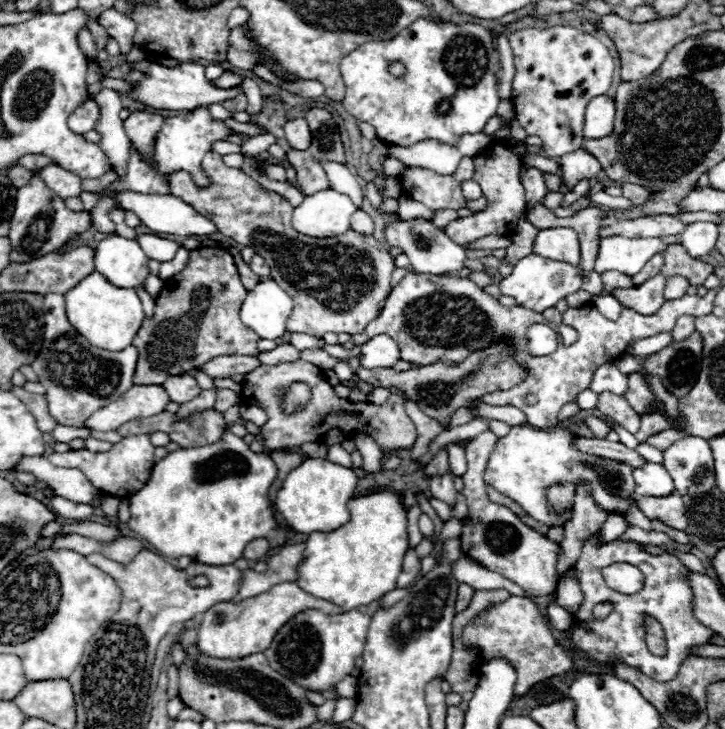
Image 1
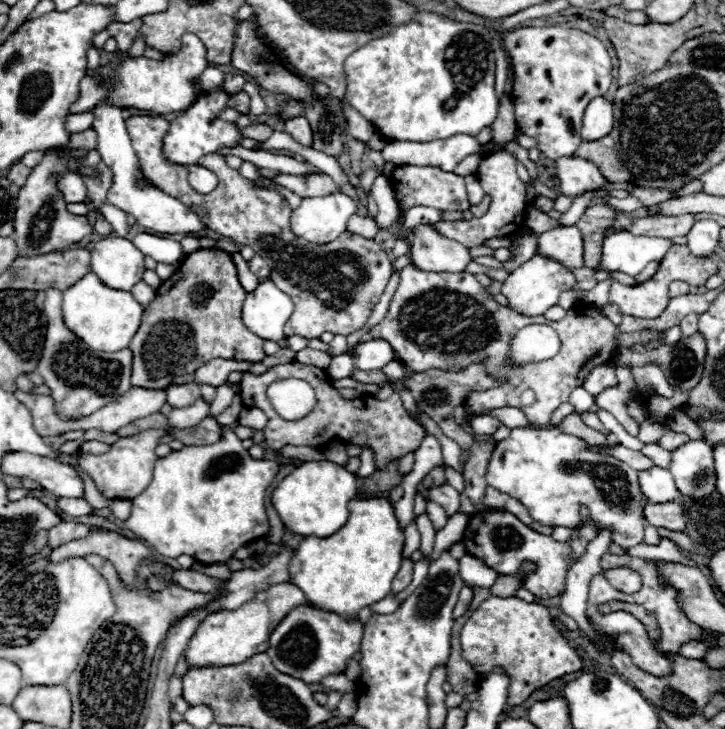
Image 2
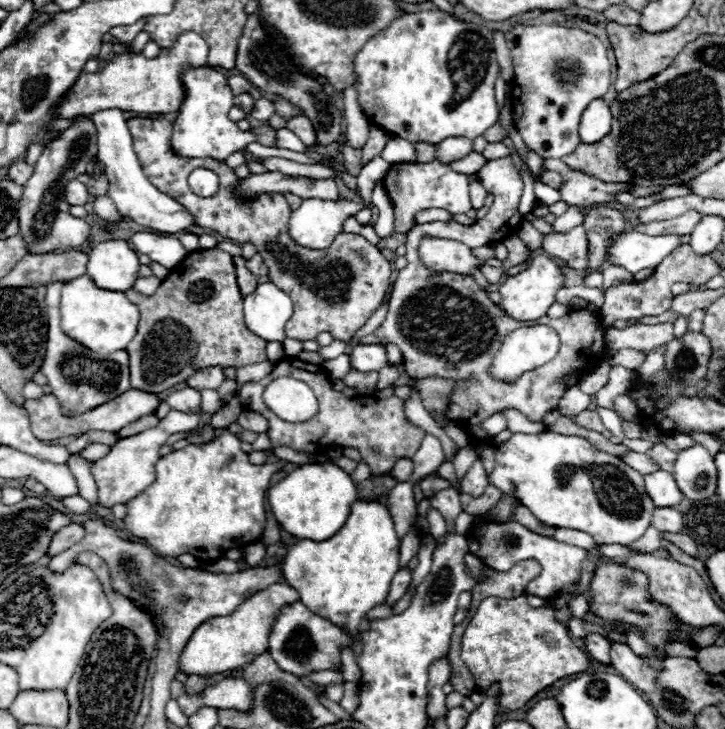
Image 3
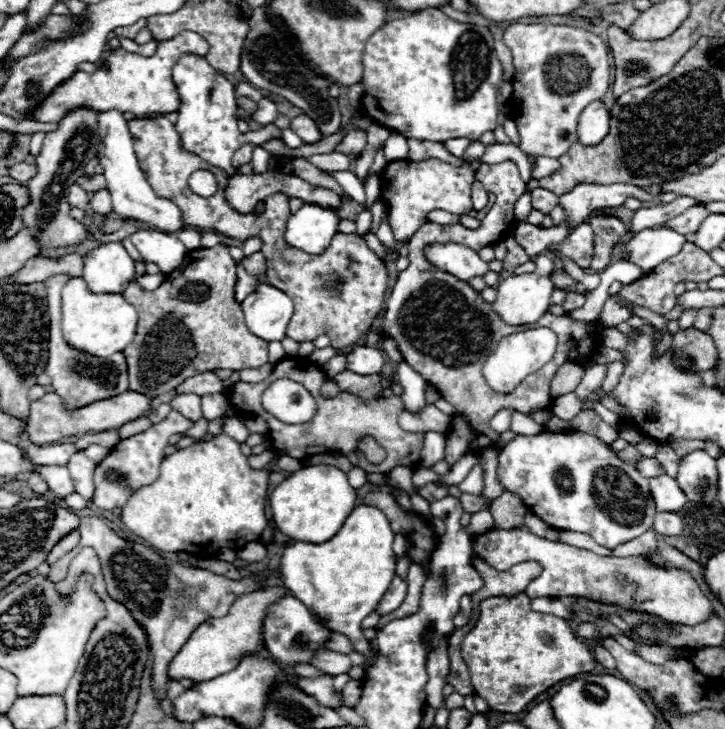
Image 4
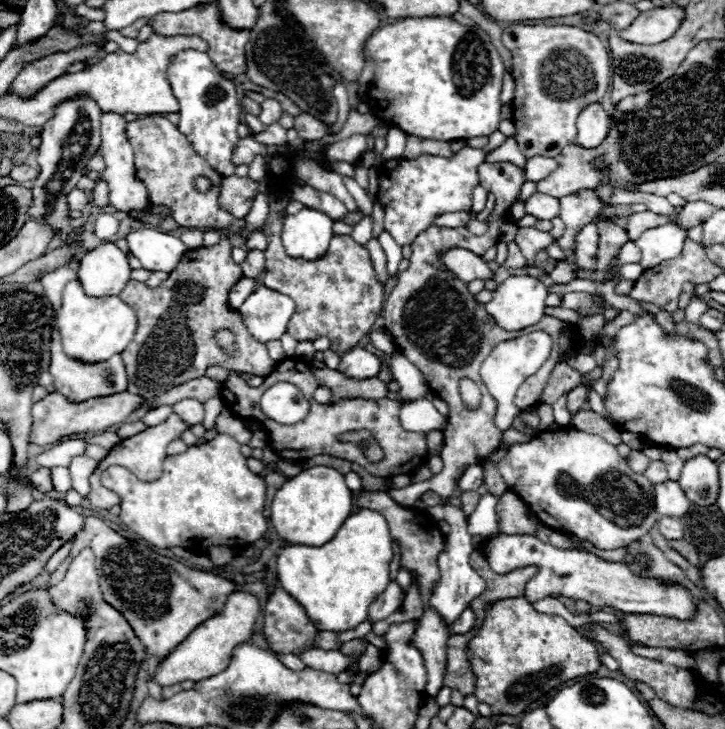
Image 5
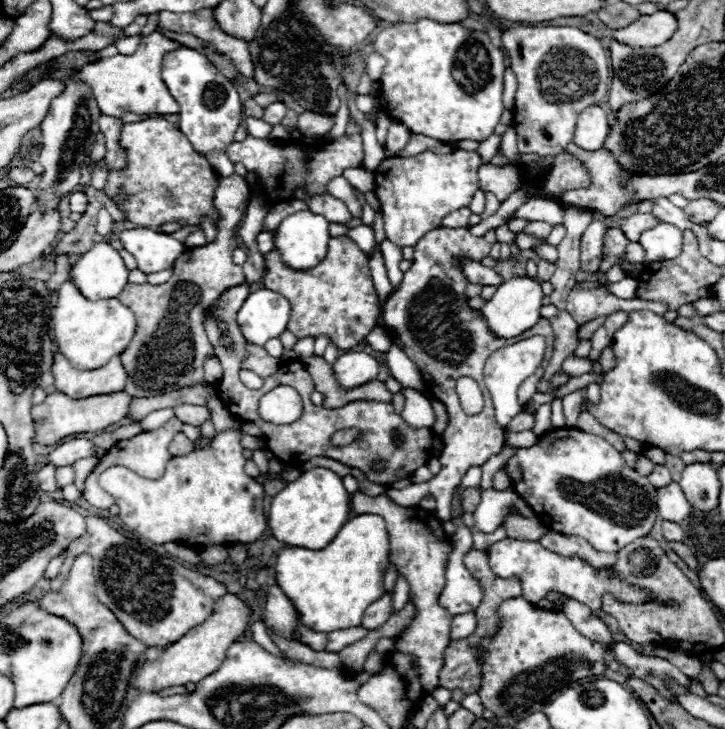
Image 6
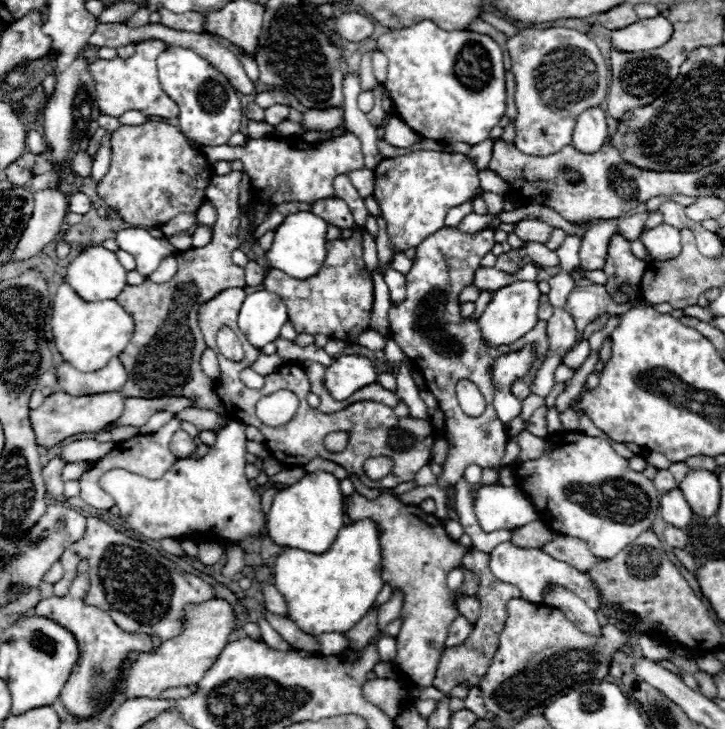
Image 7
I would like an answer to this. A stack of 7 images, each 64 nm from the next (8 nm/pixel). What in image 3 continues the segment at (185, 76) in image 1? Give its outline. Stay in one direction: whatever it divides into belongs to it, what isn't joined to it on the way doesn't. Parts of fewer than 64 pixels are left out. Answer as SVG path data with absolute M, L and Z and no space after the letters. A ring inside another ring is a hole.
M184 32L176 44L168 50L160 50L158 58L144 58L142 54L124 52L116 56L108 66L96 74L80 74L76 90L68 96L66 104L60 108L60 118L72 116L90 116L96 110L120 108L134 112L158 112L168 114L180 110L184 104L186 92L182 84L182 70L200 68L207 65L209 48L196 32Z

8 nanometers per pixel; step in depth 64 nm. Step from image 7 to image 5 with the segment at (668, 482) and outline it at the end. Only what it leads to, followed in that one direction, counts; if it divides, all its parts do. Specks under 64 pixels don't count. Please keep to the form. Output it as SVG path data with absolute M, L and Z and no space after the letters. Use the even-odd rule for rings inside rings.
M654 460L654 462L650 462L650 466L644 470L644 476L646 476L646 478L652 482L652 484L668 480L668 472L666 472L666 466L664 466L660 460Z

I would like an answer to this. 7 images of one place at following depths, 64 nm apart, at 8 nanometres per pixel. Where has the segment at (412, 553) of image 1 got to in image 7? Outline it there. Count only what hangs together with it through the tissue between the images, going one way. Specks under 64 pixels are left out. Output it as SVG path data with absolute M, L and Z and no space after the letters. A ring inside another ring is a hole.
M370 608L366 612L366 616L352 628L346 632L346 636L350 638L350 648L364 648L368 644L368 640L378 632L378 608Z

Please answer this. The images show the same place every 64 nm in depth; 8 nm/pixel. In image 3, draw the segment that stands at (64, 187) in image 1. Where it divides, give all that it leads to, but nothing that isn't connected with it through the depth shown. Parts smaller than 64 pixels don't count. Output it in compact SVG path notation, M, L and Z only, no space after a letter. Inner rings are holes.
M76 178L66 184L64 196L66 196L68 204L86 204L86 202L90 202L90 194L88 194L86 186Z

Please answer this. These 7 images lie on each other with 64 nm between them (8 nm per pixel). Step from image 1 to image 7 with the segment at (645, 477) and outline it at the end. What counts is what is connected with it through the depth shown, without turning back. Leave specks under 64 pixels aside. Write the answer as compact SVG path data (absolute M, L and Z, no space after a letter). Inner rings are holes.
M674 488L660 496L660 514L666 524L684 528L692 518L692 508L688 506L684 494L678 488Z

